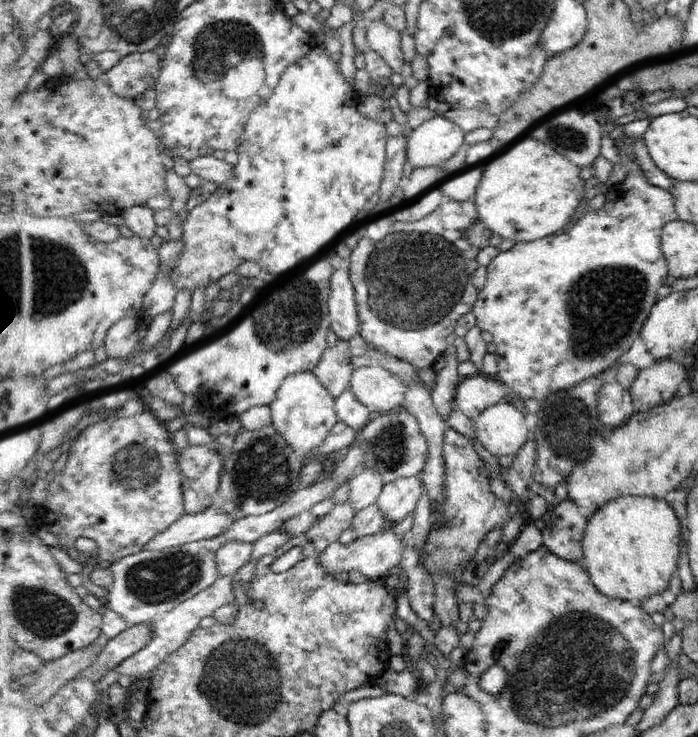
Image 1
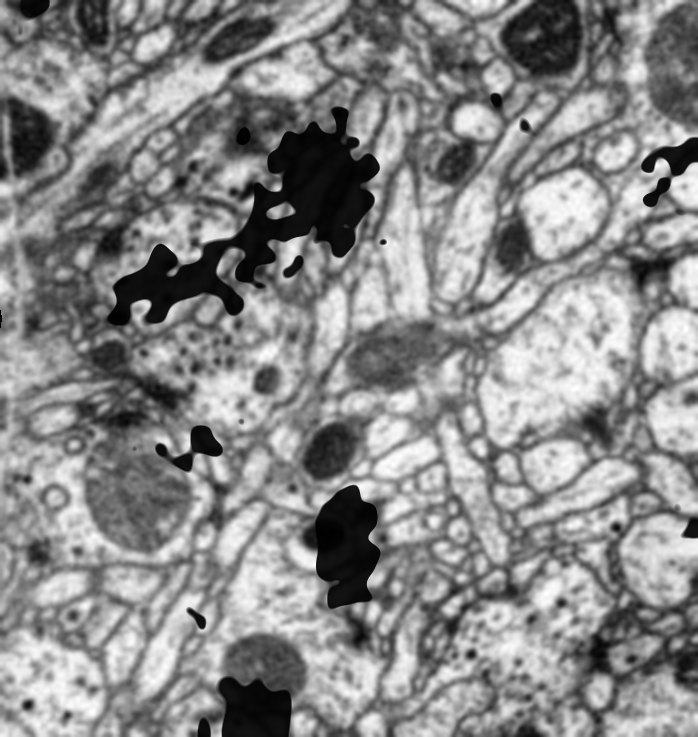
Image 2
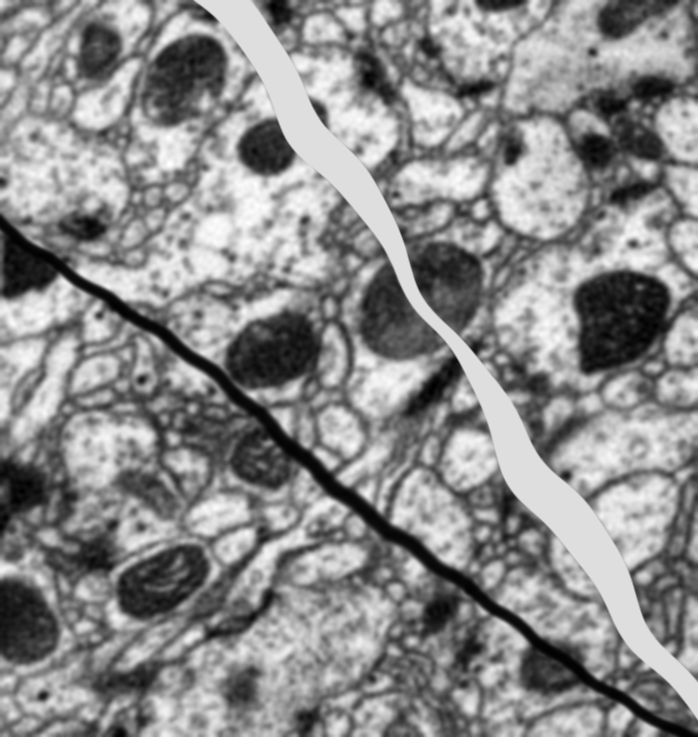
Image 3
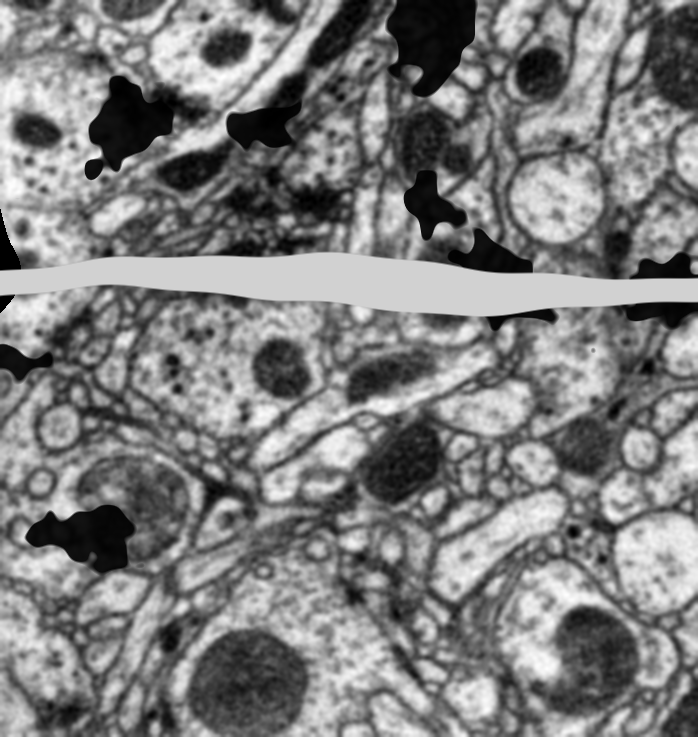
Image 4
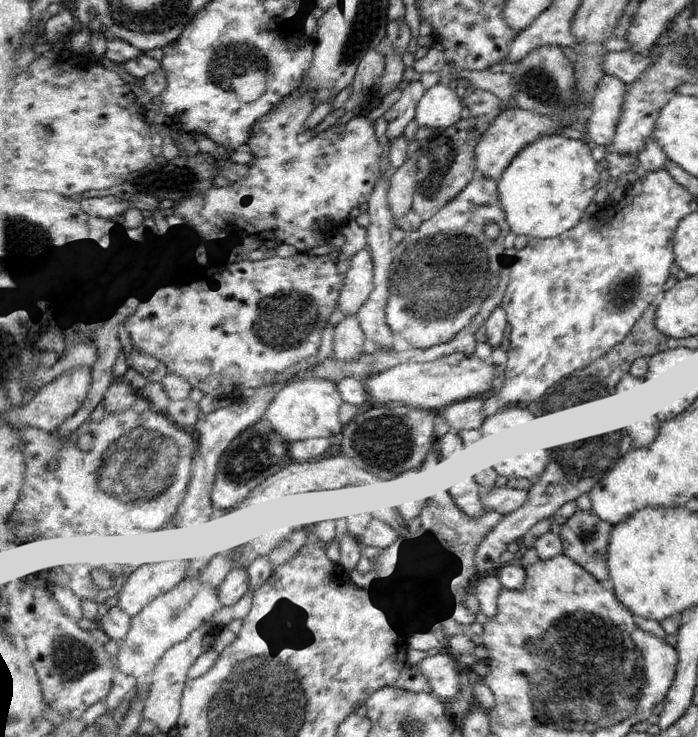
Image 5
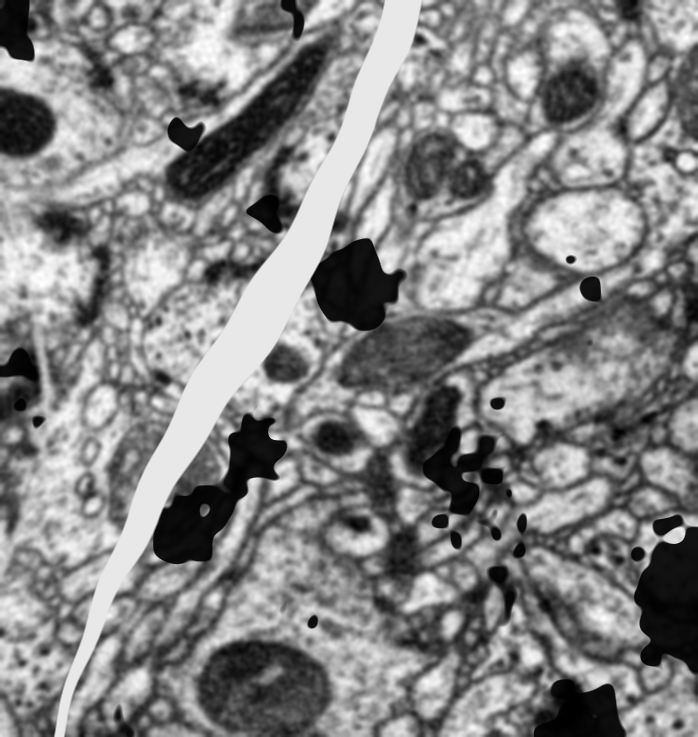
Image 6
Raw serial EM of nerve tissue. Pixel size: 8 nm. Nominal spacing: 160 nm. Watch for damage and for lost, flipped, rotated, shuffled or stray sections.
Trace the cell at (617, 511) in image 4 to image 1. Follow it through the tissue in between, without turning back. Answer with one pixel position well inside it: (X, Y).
(653, 454)

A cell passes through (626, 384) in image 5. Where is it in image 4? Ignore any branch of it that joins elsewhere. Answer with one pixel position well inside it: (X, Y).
(642, 449)

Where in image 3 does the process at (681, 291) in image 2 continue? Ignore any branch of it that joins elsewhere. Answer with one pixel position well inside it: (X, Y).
(696, 245)

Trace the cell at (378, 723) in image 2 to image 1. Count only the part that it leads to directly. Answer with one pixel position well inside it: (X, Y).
(334, 729)

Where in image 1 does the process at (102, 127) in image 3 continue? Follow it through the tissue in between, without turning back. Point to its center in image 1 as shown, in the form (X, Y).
(138, 73)

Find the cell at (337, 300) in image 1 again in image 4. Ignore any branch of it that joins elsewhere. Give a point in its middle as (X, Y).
(364, 238)

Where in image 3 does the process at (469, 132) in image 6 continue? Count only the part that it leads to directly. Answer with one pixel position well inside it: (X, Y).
(436, 116)

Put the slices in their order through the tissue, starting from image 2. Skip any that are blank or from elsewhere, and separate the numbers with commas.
2, 6, 4, 5, 1, 3

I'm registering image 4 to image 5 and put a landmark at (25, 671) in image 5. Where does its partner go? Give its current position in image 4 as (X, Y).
(1, 667)

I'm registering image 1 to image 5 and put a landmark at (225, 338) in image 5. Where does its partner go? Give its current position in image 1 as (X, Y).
(231, 347)

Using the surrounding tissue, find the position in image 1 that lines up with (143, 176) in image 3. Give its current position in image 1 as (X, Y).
(179, 159)

